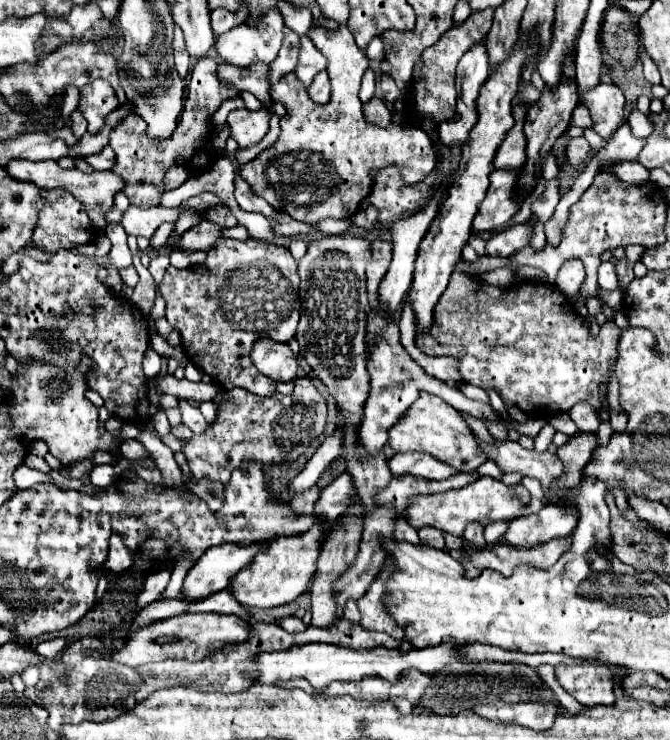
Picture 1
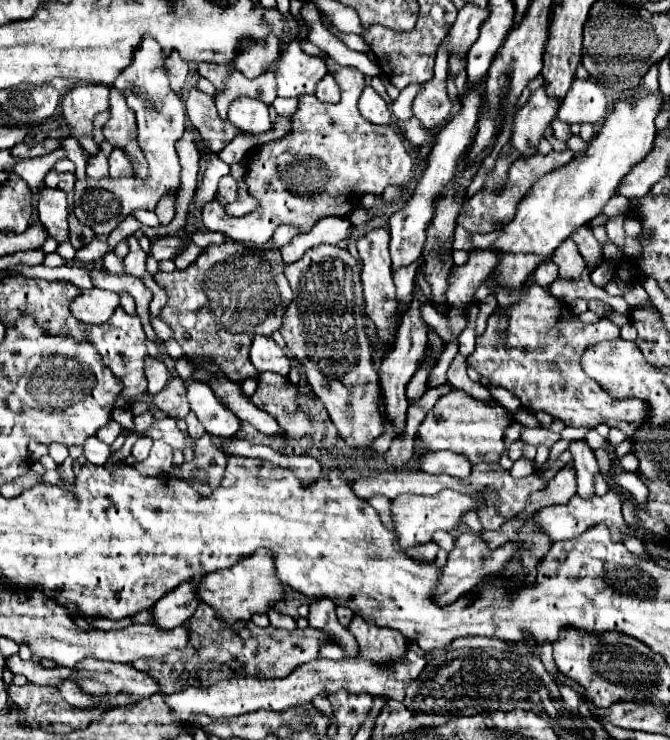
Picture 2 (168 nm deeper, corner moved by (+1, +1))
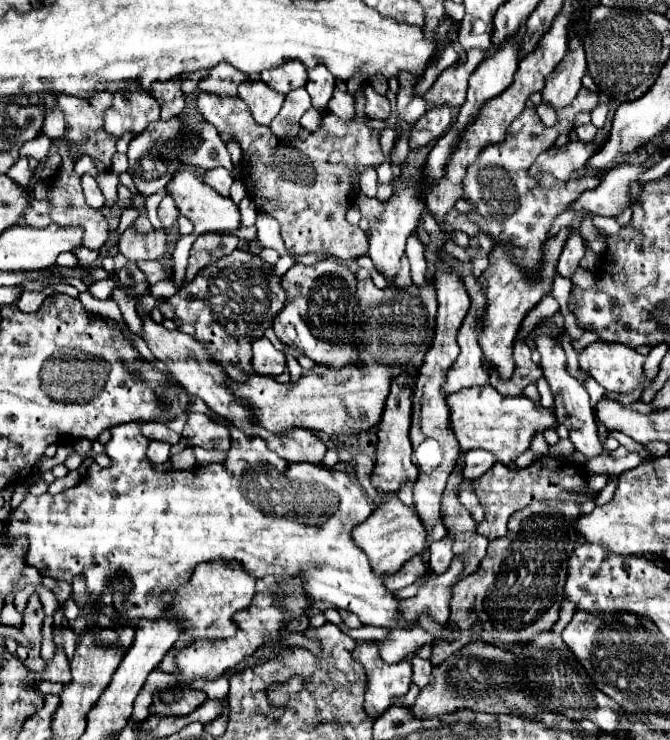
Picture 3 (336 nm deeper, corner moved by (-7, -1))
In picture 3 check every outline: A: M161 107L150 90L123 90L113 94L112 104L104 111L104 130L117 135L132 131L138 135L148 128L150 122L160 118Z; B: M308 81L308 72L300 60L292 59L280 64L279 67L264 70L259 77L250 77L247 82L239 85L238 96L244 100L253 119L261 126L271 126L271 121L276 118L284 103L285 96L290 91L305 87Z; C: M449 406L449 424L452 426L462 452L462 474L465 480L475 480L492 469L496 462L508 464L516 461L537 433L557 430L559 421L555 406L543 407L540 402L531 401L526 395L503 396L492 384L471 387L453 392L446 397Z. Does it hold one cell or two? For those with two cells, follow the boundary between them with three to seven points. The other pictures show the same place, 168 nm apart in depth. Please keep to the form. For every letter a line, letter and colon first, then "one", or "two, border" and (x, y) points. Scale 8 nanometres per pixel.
A: one
B: two, border (259, 77), (266, 85), (284, 96)
C: two, border (462, 453), (470, 449), (485, 449), (497, 461)

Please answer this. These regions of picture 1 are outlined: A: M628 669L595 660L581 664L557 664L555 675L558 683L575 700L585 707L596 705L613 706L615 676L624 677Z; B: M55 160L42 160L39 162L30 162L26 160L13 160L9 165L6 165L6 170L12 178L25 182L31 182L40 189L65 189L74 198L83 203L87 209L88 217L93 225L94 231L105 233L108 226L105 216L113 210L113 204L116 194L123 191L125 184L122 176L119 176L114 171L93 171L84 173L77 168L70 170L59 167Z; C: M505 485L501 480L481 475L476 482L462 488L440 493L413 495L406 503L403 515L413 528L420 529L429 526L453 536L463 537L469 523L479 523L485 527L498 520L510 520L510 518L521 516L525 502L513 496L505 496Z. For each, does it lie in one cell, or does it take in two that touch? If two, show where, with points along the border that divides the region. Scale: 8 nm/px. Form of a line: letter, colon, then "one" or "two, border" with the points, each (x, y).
A: one
B: one
C: one

